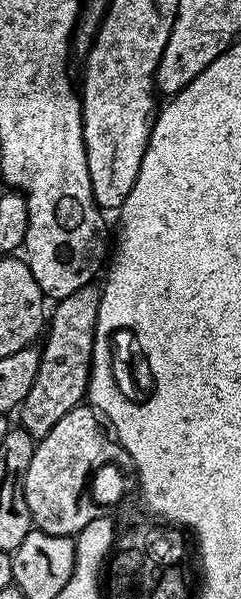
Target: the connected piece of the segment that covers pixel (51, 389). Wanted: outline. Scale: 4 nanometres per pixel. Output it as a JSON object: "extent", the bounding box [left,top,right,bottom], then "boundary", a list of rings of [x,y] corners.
{"extent":[17,284,100,439],"boundary":[[[89,284],[81,287],[81,291],[73,291],[73,295],[62,298],[52,313],[50,310],[43,345],[39,349],[37,379],[33,379],[29,395],[25,395],[17,410],[18,424],[30,437],[38,439],[49,435],[49,431],[53,431],[54,425],[64,415],[69,415],[69,411],[84,404],[91,374],[99,294],[100,290],[94,284]]]}

